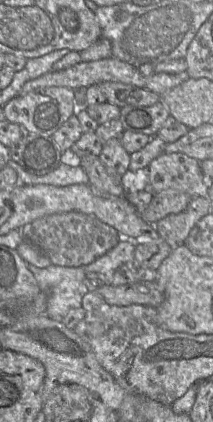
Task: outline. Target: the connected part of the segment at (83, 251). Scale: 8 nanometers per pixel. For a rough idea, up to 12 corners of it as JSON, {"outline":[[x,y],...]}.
{"outline":[[51,214],[19,229],[53,265],[80,267],[121,235],[93,215]]}

